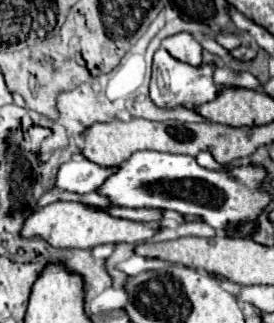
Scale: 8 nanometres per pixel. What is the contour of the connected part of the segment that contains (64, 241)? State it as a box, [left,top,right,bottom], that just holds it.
[22,203,160,249]

